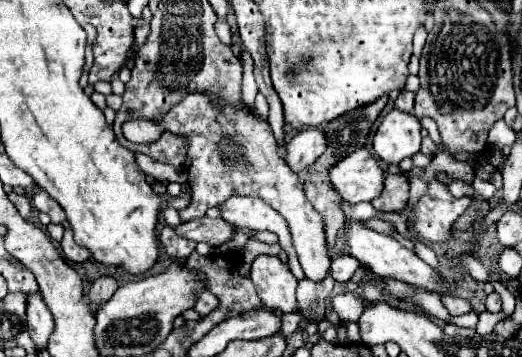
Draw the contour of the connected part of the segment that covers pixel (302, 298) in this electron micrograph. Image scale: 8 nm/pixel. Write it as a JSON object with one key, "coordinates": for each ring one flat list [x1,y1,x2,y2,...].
{"coordinates":[[330,272,320,282,302,278,298,282,298,292,296,292,300,314,308,320,320,322,326,314,326,298,332,294,332,288,334,288,334,278]]}

